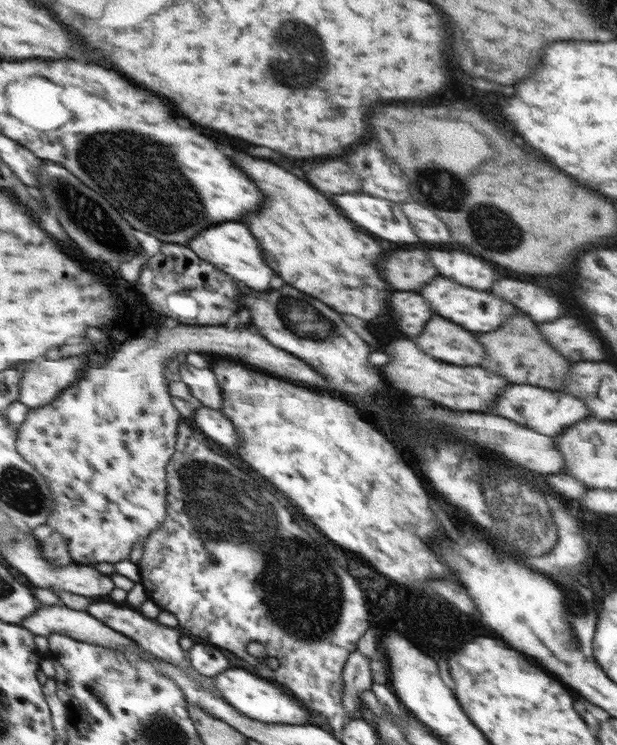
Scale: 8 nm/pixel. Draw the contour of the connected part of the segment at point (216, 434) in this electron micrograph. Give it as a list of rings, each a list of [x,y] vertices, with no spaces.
[[[202,406],[191,419],[207,437],[216,440],[218,444],[228,446],[230,450],[238,448],[240,437],[236,433],[236,427],[222,411],[210,410],[210,408]]]

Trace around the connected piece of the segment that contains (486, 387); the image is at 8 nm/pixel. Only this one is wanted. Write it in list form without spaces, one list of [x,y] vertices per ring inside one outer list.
[[[396,340],[388,344],[386,354],[394,358],[394,362],[386,364],[382,370],[390,374],[388,384],[396,386],[398,390],[404,390],[412,396],[422,396],[432,402],[438,402],[446,408],[452,410],[472,410],[472,412],[492,412],[494,400],[498,400],[502,388],[508,386],[508,380],[502,376],[494,376],[494,372],[488,372],[484,368],[462,368],[462,366],[452,366],[434,360],[432,356],[424,354],[414,342],[410,340]]]

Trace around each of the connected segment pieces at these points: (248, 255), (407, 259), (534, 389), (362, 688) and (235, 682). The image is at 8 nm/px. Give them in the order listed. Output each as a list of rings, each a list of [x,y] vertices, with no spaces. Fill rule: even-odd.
[[[238,222],[216,224],[214,228],[198,234],[198,238],[188,240],[187,246],[205,262],[214,264],[222,271],[226,270],[226,274],[234,274],[234,278],[238,278],[240,282],[244,282],[246,286],[254,290],[272,288],[272,278],[276,276],[276,272],[266,264],[262,246],[258,244],[258,240],[250,234],[250,230],[244,224],[238,224]]]
[[[422,250],[392,252],[390,262],[386,262],[386,278],[396,290],[418,290],[434,276],[438,276],[438,270]]]
[[[514,384],[514,386],[510,386],[510,390],[506,390],[506,398],[502,398],[502,402],[498,402],[498,410],[494,410],[494,414],[510,418],[514,422],[522,422],[520,425],[532,427],[538,433],[556,436],[570,426],[576,425],[580,420],[588,419],[592,411],[588,409],[582,399],[572,396],[570,393],[562,394],[562,392],[544,390],[538,386]]]
[[[358,652],[350,654],[349,662],[344,668],[345,690],[343,691],[343,706],[350,716],[354,710],[362,708],[359,694],[370,690],[372,687],[371,659]]]
[[[234,667],[234,670],[224,670],[211,680],[223,699],[237,712],[251,720],[266,724],[298,724],[298,726],[310,724],[310,712],[294,696],[286,694],[280,686],[246,672],[246,669]]]

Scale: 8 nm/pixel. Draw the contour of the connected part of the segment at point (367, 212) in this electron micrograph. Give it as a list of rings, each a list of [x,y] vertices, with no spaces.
[[[340,194],[334,196],[334,202],[358,222],[364,230],[390,240],[390,242],[416,242],[412,224],[404,215],[400,204],[388,202],[380,198],[372,198],[368,194]]]

